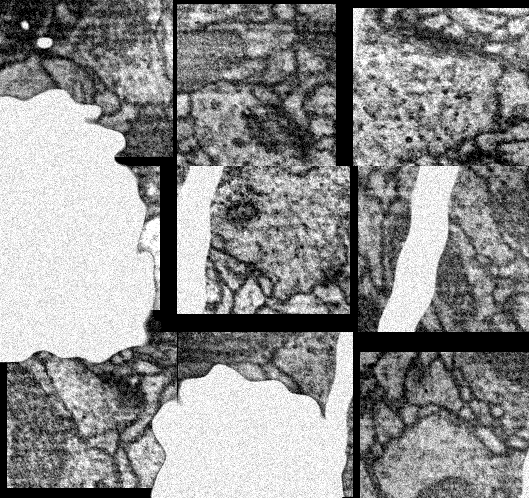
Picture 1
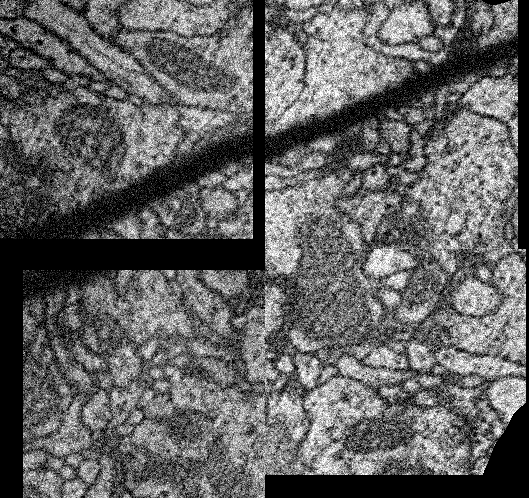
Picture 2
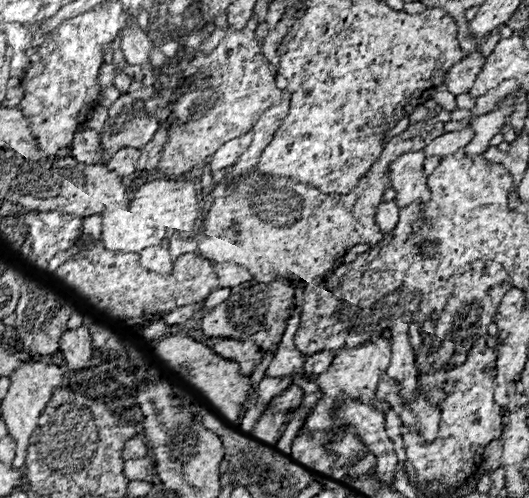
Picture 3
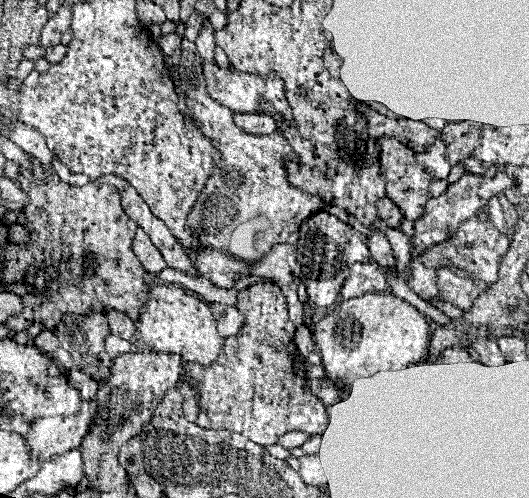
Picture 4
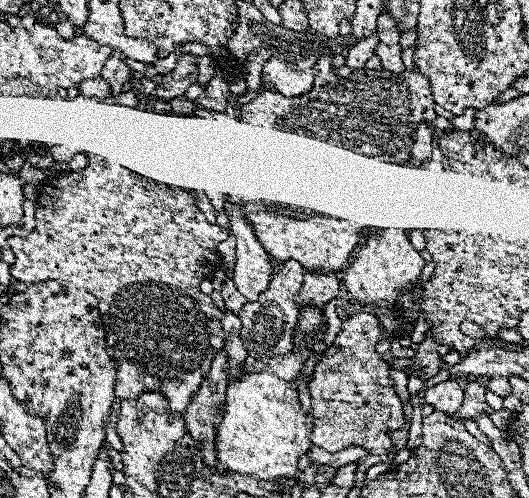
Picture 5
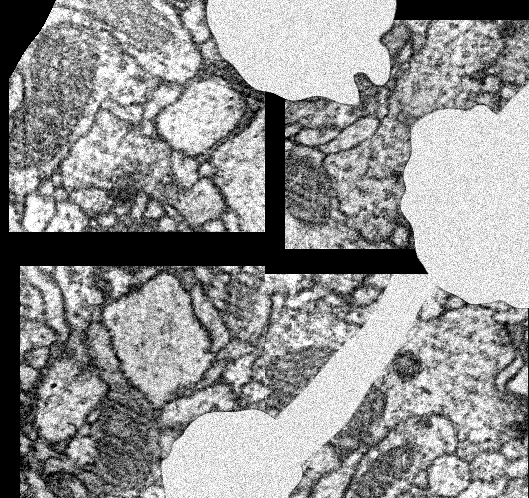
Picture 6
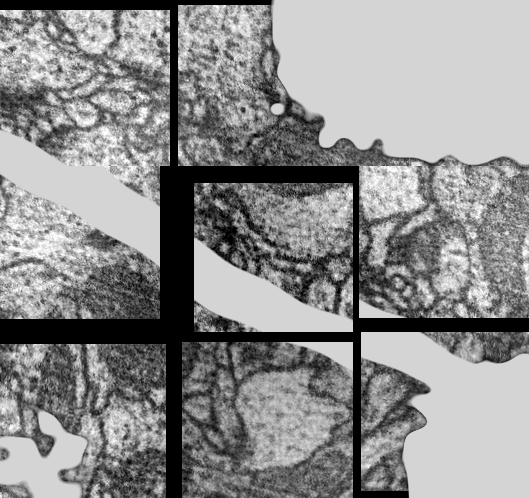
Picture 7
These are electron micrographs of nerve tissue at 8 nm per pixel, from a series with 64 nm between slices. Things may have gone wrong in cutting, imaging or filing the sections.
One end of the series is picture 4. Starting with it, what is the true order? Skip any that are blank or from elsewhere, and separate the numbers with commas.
4, 3, 6, 1, 7, 2, 5

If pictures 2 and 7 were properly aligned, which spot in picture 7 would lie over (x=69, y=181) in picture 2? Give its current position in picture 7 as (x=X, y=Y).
(x=214, y=490)

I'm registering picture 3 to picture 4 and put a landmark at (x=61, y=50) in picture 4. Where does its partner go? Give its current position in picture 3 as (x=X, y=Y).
(x=398, y=5)

